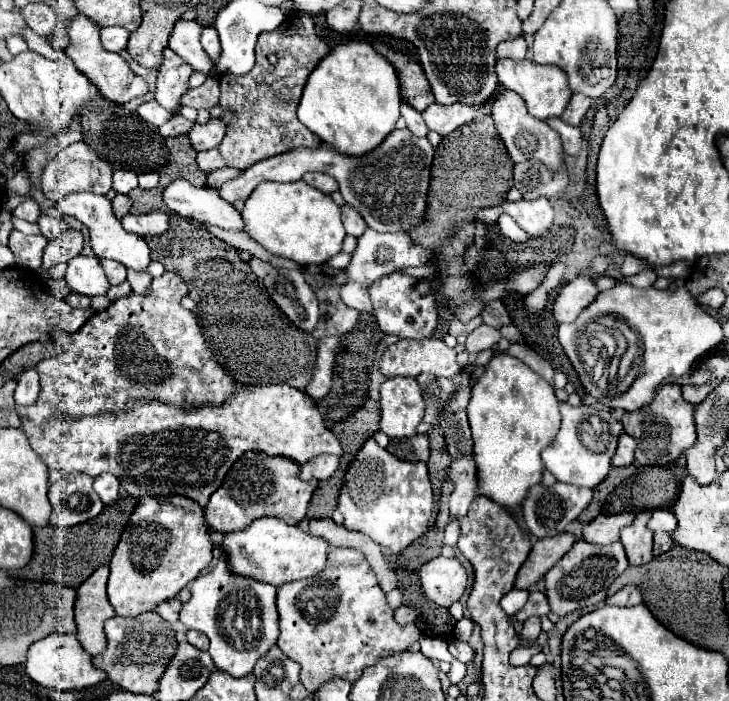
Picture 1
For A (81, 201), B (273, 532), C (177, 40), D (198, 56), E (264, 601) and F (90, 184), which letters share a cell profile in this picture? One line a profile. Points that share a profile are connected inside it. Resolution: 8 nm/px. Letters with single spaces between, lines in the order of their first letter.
A
B
C D
E
F

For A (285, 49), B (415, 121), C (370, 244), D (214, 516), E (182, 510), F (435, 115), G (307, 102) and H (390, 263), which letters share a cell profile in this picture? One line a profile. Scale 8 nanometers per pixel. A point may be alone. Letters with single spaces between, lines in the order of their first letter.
A
B
C H
D
E
F
G

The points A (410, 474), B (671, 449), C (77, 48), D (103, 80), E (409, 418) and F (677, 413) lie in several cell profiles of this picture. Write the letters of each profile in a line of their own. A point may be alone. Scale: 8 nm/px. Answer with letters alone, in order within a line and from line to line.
A
B F
C D
E

